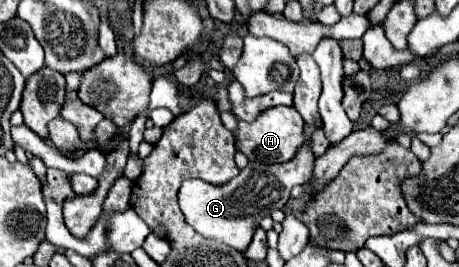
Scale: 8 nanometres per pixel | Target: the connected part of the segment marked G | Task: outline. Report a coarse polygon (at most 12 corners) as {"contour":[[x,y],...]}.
{"contour":[[309,141],[283,165],[247,163],[213,187],[187,179],[185,221],[245,251],[259,221],[311,179]]}

